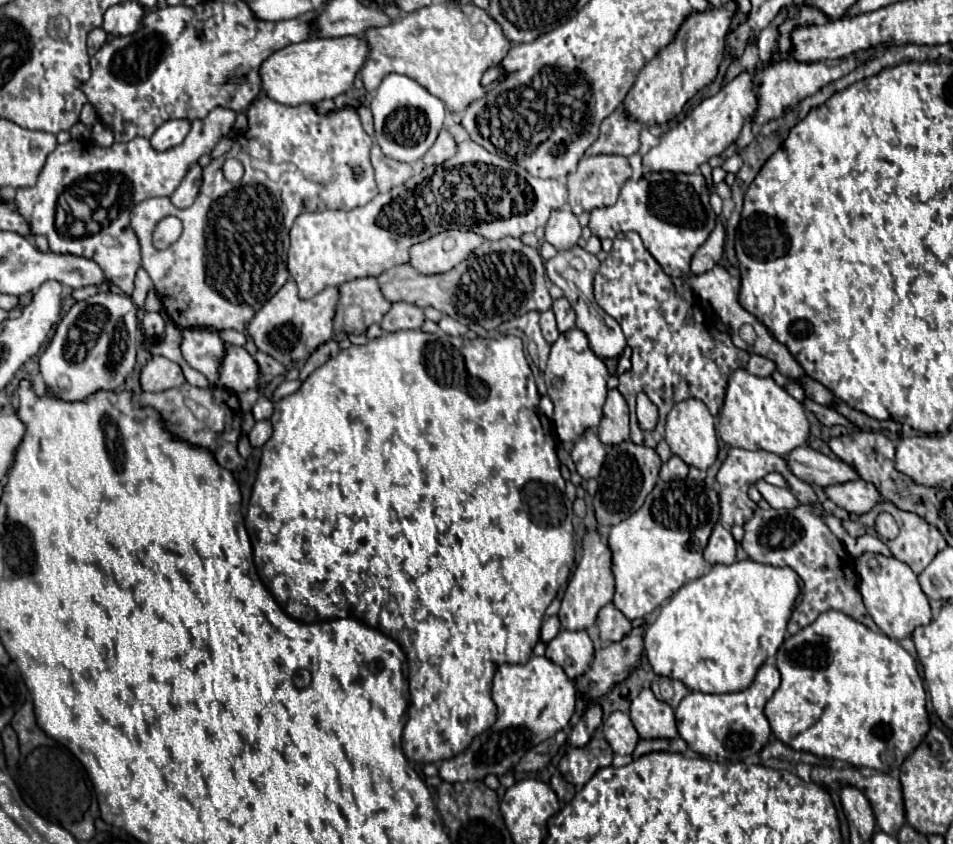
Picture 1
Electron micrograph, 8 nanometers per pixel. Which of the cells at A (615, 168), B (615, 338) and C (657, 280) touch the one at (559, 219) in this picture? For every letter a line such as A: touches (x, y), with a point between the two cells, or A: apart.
A: touches (572, 212)
B: touches (568, 248)
C: apart

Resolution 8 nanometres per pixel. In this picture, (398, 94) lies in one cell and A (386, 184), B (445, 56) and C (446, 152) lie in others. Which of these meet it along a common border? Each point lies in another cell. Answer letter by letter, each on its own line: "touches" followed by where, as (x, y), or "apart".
A: touches (391, 157)
B: touches (417, 82)
C: touches (433, 143)

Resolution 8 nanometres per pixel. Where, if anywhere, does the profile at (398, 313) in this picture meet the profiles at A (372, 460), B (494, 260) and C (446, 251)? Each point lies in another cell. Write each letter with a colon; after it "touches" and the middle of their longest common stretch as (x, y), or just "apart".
A: touches (402, 329)
B: touches (408, 303)
C: apart

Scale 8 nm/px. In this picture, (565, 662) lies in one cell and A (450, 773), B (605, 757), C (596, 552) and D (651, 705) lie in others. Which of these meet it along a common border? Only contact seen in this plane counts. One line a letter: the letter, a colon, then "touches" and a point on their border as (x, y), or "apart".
A: touches (560, 667)
B: apart
C: touches (573, 630)
D: apart

